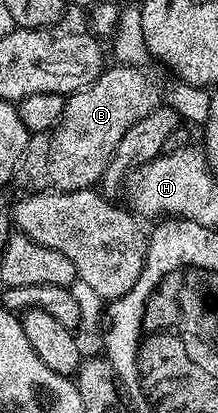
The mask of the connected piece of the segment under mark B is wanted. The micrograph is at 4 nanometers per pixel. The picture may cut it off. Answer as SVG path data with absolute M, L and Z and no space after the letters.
M119 63L105 68L99 79L80 89L77 93L67 94L64 110L60 120L44 133L33 133L28 139L28 149L24 152L22 173L28 176L31 188L36 191L78 191L93 188L103 178L108 164L112 162L118 143L122 143L122 135L138 123L138 119L146 119L150 111L159 109L162 104L162 93L156 81L147 73L147 68L138 65L122 65Z

